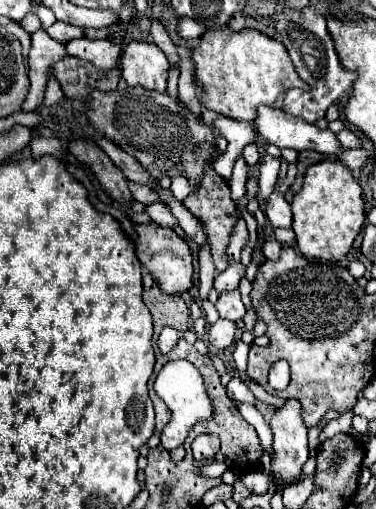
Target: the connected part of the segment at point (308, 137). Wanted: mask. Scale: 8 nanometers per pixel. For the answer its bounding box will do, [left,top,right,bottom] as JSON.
[254,106,342,156]

